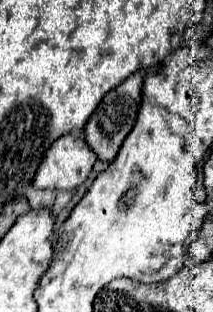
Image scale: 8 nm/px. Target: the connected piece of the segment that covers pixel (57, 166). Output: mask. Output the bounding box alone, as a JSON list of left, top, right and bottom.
[36,135,96,189]

